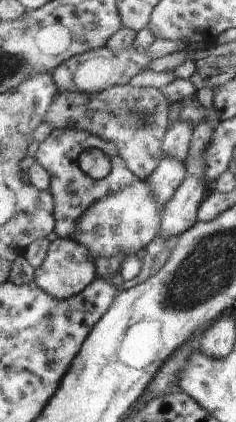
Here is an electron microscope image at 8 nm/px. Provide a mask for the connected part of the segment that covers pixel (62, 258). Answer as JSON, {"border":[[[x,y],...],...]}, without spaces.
{"border":[[[57,238],[49,243],[46,257],[35,269],[35,284],[56,299],[78,295],[97,278],[95,258],[84,245],[70,238]]]}

